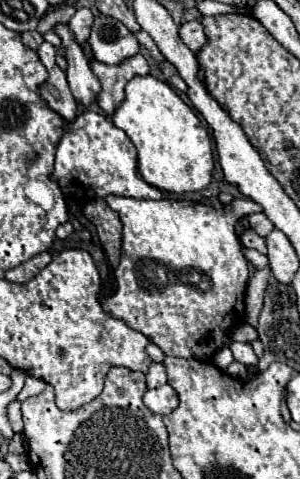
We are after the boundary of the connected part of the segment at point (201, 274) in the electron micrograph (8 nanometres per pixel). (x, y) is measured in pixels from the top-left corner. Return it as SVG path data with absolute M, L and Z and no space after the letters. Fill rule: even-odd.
M115 194L105 196L105 202L119 214L123 222L123 256L115 270L115 290L103 300L105 312L125 320L131 328L143 332L169 356L211 360L219 348L229 346L237 362L255 366L257 356L251 344L231 340L227 336L227 330L241 324L245 318L243 298L249 280L249 264L241 252L235 228L243 216L261 212L261 206L247 198L233 198L227 206L217 208L207 202L169 198L139 200Z

